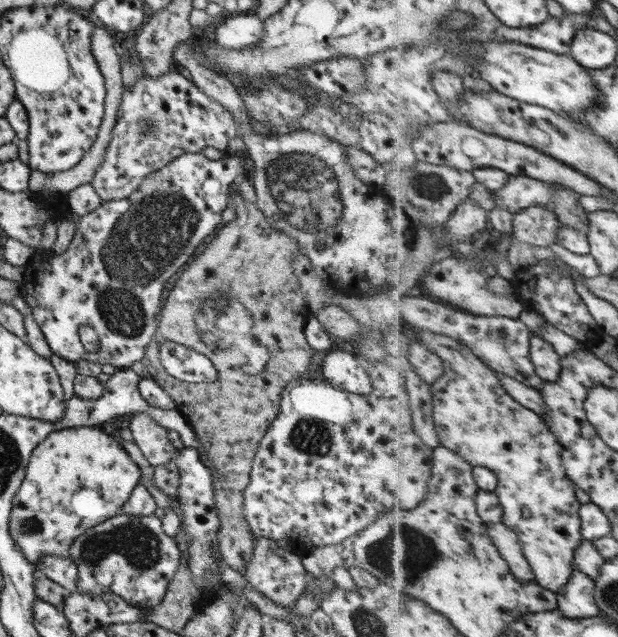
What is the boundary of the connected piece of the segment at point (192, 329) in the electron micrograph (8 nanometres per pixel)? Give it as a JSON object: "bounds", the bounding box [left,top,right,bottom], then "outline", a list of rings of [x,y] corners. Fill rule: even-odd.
{"bounds":[128,181,313,571],"outline":[[[235,181],[229,190],[229,203],[234,206],[235,220],[218,229],[195,260],[191,259],[181,271],[179,279],[165,296],[163,307],[157,315],[155,333],[147,344],[143,357],[128,368],[140,379],[157,382],[169,394],[176,405],[174,409],[190,423],[205,457],[220,475],[213,482],[213,501],[219,519],[216,535],[218,552],[232,570],[242,571],[249,564],[255,540],[242,513],[243,489],[249,483],[250,466],[259,440],[276,417],[281,390],[286,383],[307,371],[313,350],[303,336],[306,318],[311,315],[311,311],[306,306],[299,280],[290,264],[290,257],[298,252],[297,242],[285,232],[277,231],[266,219],[244,223],[243,210],[249,203],[238,195],[238,191],[234,191],[233,185]],[[164,341],[184,345],[207,357],[217,371],[217,379],[211,383],[187,383],[170,376],[158,356],[159,344]]]}

